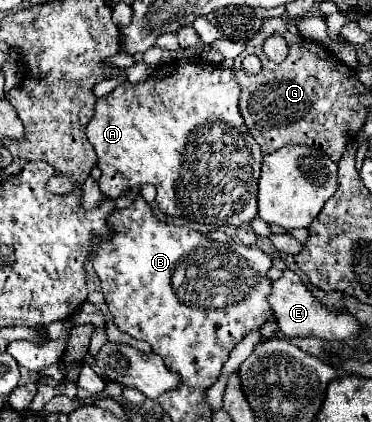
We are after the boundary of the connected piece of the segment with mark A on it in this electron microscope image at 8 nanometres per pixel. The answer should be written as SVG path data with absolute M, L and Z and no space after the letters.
M174 59L170 63L164 63L162 67L158 67L146 81L142 83L120 83L116 85L116 89L112 93L108 93L106 97L96 101L94 107L94 115L86 127L86 137L92 143L96 155L98 155L98 167L102 171L98 185L100 191L110 197L122 197L126 195L126 189L132 187L142 187L146 183L154 185L158 195L156 195L156 203L162 209L162 213L166 213L168 217L184 217L196 223L206 223L206 225L214 225L214 227L222 227L222 225L232 225L232 227L240 227L244 223L250 223L256 215L258 215L258 203L256 203L256 187L258 187L258 177L260 177L260 165L262 165L262 149L260 145L254 141L254 137L250 135L248 127L244 125L244 119L240 115L238 109L238 99L240 99L240 85L234 79L234 69L226 69L222 65L212 65L208 61L202 59Z

